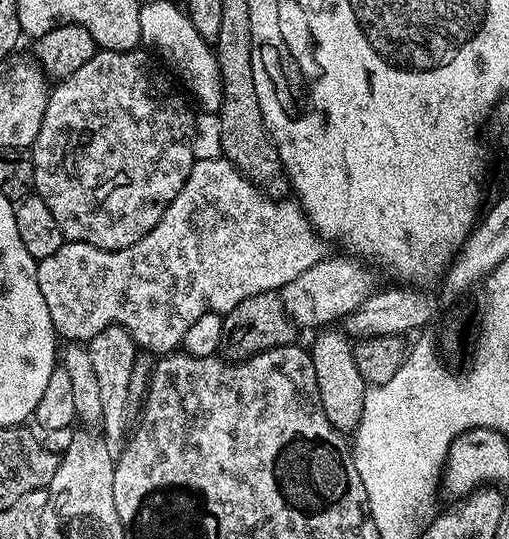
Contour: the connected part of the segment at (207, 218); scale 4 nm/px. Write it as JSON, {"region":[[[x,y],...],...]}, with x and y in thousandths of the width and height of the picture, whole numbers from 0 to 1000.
{"region":[[[446,295],[381,297],[379,314],[360,353],[328,382],[320,404],[312,404],[306,419],[281,442],[273,442],[273,449],[265,449],[265,456],[212,468],[163,449],[130,449],[120,455],[116,464],[108,464],[108,471],[100,471],[100,479],[73,484],[73,514],[77,516],[77,540],[83,542],[84,553],[92,560],[92,575],[100,575],[100,597],[122,633],[173,635],[187,627],[187,620],[210,612],[222,601],[232,601],[236,609],[251,612],[271,647],[293,657],[303,657],[301,653],[330,657],[358,644],[361,620],[399,583],[409,579],[440,583],[452,579],[462,568],[470,568],[470,560],[477,560],[477,553],[493,553],[511,542],[532,542],[558,534],[564,523],[587,516],[587,508],[595,508],[595,501],[611,501],[611,494],[625,490],[640,473],[639,458],[642,458],[640,447],[623,436],[621,427],[615,425],[615,414],[582,369],[534,371],[511,349],[501,347],[483,327],[475,327],[472,315]]]}

